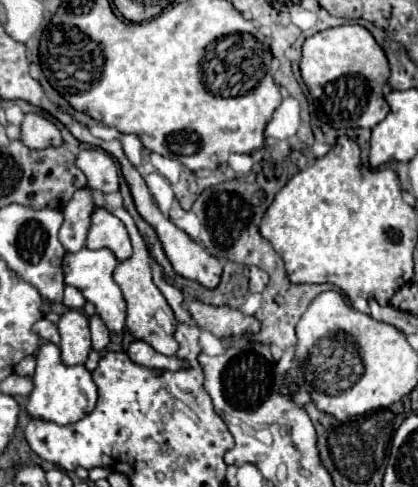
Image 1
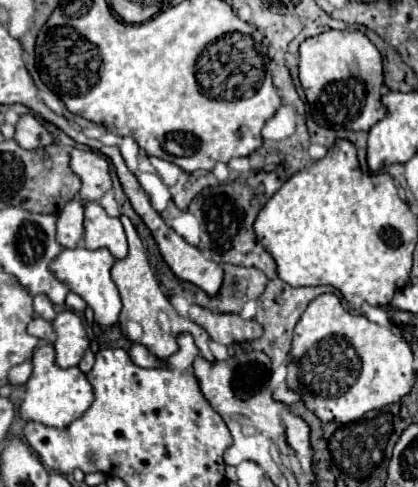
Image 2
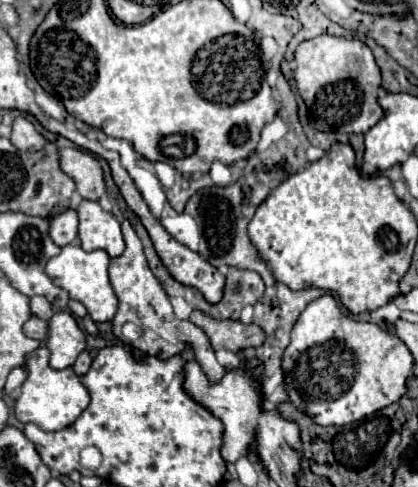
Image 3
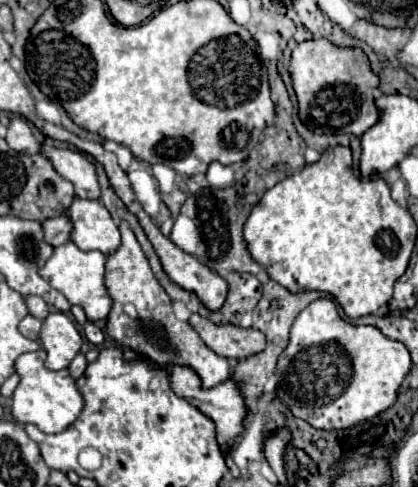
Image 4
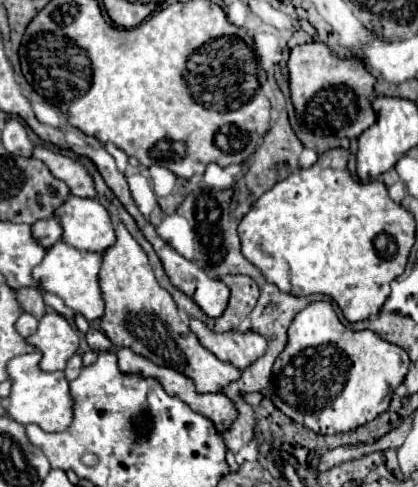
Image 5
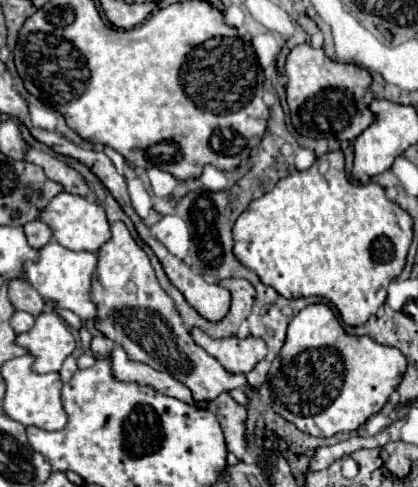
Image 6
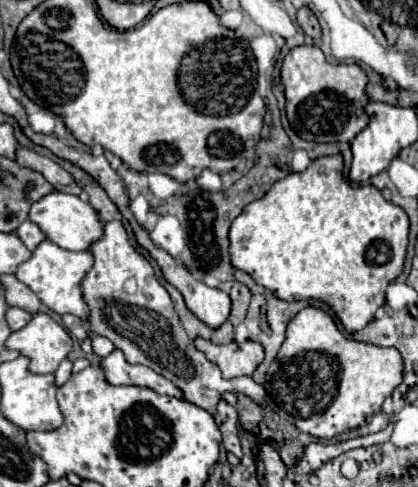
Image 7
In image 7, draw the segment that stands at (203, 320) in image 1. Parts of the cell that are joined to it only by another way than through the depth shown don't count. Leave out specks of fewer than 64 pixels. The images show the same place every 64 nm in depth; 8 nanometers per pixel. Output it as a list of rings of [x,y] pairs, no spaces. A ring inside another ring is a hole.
[[[198,336],[194,340],[194,346],[200,352],[204,352],[208,360],[218,364],[226,378],[250,376],[256,370],[256,366],[264,360],[264,346],[256,344],[254,340],[246,340],[244,344],[212,344],[210,340]]]

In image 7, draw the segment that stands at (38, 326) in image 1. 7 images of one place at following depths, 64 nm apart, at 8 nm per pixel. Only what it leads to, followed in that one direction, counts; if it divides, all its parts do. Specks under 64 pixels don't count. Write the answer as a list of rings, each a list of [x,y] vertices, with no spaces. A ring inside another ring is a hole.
[[[10,308],[8,314],[6,314],[6,322],[12,330],[24,328],[24,324],[28,324],[28,320],[32,320],[32,316],[26,310],[20,310],[20,308]]]

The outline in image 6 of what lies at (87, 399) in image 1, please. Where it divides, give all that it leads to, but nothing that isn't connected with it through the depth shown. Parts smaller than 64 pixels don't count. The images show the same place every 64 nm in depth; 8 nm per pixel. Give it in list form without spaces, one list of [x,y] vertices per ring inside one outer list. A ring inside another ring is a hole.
[[[18,356],[8,360],[2,366],[2,376],[6,382],[6,396],[4,396],[4,412],[24,424],[24,426],[38,426],[42,430],[60,430],[68,422],[68,414],[64,412],[62,400],[60,400],[60,388],[62,380],[58,372],[50,374],[38,374],[32,372],[32,356]]]

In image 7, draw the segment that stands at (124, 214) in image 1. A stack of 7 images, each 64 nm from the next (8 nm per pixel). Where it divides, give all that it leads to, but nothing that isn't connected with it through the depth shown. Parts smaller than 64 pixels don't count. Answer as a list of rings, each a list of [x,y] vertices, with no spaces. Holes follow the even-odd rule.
[[[120,220],[106,222],[104,238],[92,244],[94,266],[86,274],[82,288],[84,300],[90,306],[90,328],[94,334],[106,336],[116,348],[120,348],[130,364],[144,364],[154,372],[166,376],[178,388],[184,390],[184,400],[214,414],[222,392],[232,390],[250,396],[254,402],[264,404],[264,388],[250,376],[238,376],[224,380],[220,368],[212,364],[184,332],[174,304],[156,280],[150,262],[130,244],[126,228]]]

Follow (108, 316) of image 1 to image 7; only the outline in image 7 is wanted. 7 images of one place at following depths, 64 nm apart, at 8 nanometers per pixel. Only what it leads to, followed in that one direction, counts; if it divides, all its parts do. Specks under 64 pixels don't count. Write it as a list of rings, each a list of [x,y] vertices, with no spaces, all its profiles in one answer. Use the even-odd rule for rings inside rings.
[[[44,240],[32,252],[32,258],[18,266],[16,278],[20,282],[24,282],[26,286],[30,286],[30,290],[34,290],[34,294],[42,300],[42,304],[46,304],[54,312],[58,312],[58,314],[68,312],[68,314],[74,314],[74,316],[86,320],[88,304],[84,302],[84,290],[80,288],[80,284],[82,284],[84,276],[88,274],[88,268],[92,268],[92,260],[94,260],[94,256],[90,252],[70,252],[70,250],[64,250],[56,244],[52,244],[50,240]]]

